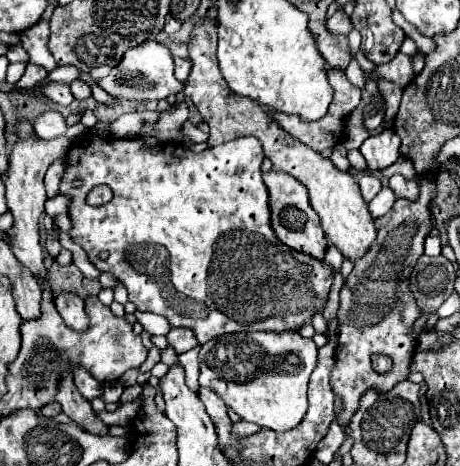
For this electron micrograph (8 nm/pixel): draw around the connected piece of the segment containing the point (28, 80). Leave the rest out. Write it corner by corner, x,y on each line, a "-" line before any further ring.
27,64
25,68
25,74
23,74
23,80
17,84
17,90
19,88
33,88
39,80
43,80
47,76
45,68
43,66
37,66
37,64

